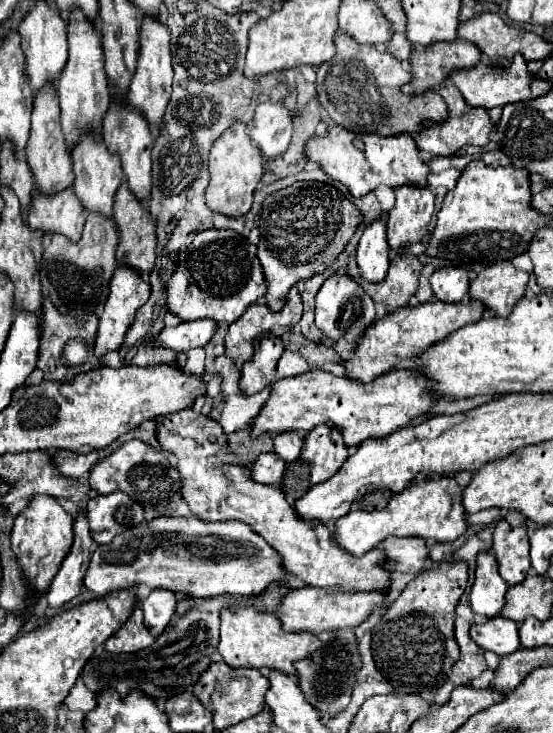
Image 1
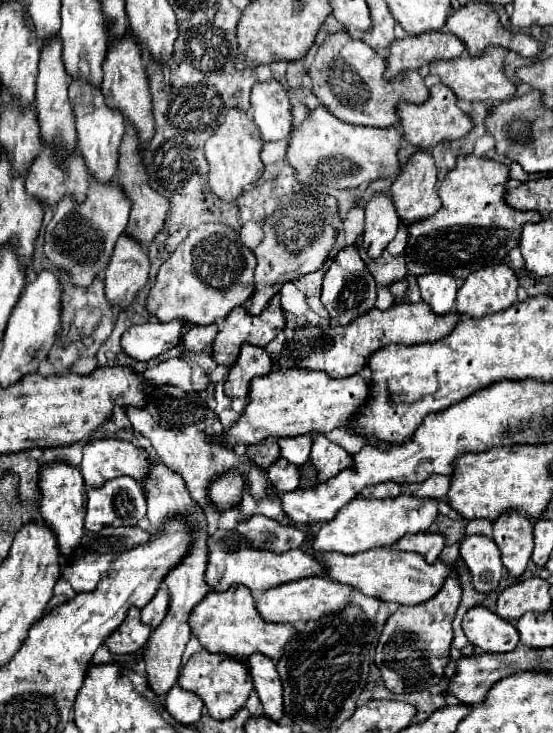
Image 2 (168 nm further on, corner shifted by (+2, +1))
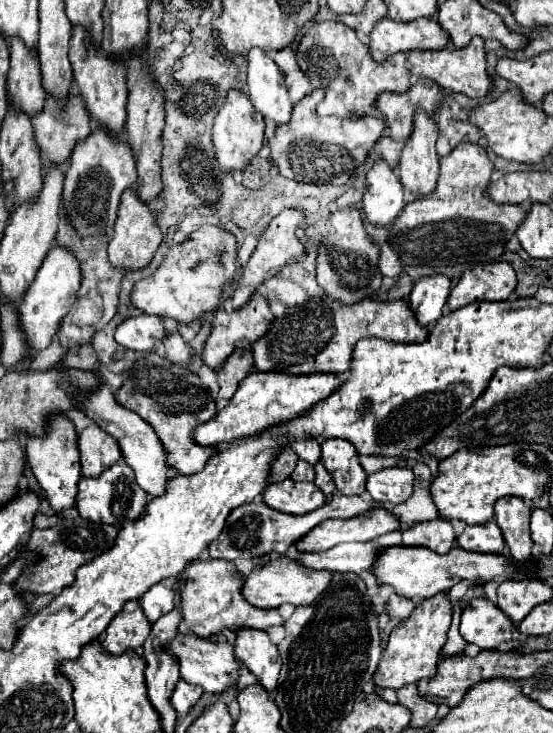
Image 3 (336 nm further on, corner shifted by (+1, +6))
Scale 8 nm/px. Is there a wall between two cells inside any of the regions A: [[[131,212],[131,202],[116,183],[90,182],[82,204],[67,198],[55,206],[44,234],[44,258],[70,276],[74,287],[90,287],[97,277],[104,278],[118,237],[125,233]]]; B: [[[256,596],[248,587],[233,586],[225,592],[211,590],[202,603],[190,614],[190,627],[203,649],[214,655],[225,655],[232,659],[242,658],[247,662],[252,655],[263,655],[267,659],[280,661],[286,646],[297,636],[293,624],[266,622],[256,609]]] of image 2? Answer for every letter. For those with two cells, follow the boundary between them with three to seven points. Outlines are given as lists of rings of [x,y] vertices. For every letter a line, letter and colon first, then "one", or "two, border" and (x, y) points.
A: one
B: one

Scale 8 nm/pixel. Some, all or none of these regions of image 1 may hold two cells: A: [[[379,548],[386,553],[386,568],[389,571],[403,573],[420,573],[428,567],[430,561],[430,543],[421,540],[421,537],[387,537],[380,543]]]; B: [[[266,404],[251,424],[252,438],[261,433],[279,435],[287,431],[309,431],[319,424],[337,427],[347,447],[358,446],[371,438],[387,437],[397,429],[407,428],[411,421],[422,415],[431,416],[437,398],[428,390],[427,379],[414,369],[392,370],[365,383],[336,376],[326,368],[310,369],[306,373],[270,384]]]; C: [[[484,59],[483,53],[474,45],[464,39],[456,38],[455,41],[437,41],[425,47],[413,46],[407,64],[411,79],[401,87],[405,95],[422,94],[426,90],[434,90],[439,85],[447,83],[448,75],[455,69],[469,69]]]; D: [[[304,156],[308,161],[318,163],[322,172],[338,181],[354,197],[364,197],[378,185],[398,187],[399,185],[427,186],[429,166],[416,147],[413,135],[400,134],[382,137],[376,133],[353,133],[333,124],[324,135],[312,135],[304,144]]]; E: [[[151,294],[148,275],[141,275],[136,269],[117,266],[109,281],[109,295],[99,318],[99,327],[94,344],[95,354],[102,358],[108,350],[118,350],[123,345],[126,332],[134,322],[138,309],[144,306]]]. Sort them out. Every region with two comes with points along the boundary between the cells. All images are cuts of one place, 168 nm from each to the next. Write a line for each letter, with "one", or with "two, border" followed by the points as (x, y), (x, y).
A: one
B: one
C: one
D: one
E: one

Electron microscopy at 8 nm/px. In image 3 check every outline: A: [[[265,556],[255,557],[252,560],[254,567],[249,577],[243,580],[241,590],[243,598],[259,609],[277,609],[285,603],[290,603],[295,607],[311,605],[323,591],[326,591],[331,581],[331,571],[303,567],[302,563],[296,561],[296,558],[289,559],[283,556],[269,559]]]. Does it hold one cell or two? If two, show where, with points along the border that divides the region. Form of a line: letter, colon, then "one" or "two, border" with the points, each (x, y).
A: one

